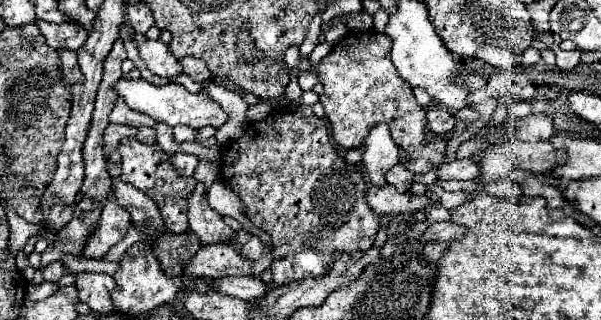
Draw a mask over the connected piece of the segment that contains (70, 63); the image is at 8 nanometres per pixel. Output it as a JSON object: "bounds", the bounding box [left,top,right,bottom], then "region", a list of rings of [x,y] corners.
{"bounds":[60,50,82,86],"region":[[[62,50],[60,72],[62,72],[62,78],[64,78],[66,86],[82,82],[82,72],[78,68],[78,60],[76,60],[76,52],[74,50]]]}

